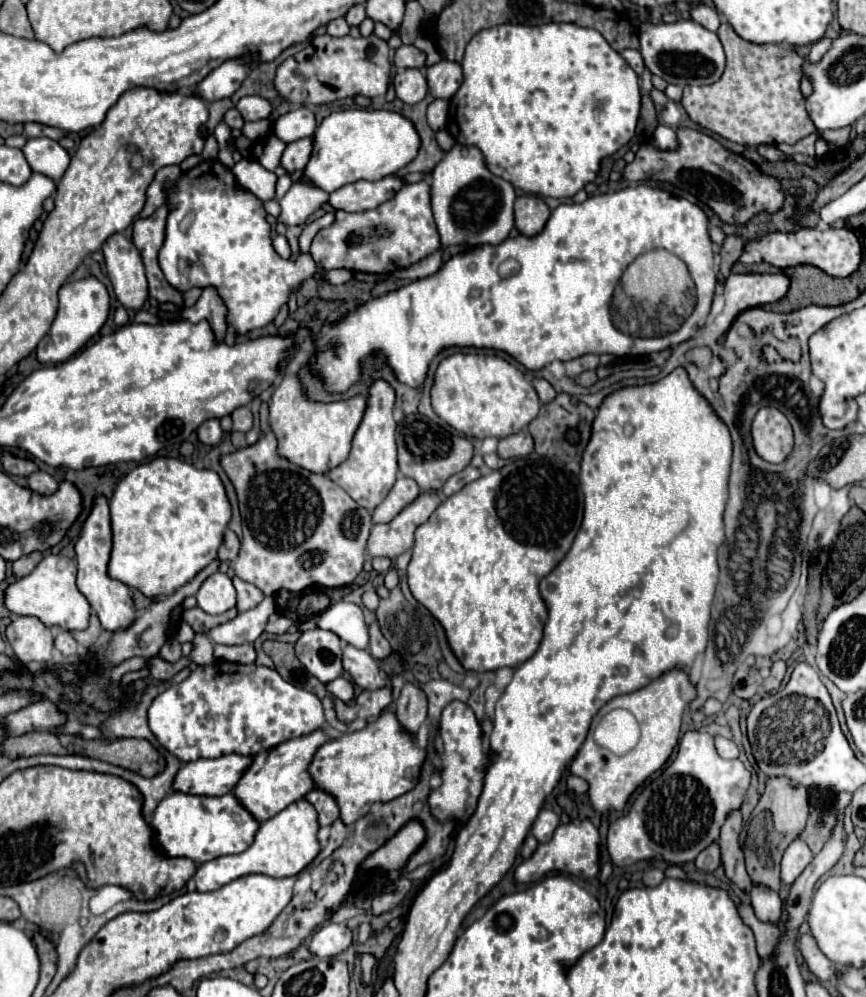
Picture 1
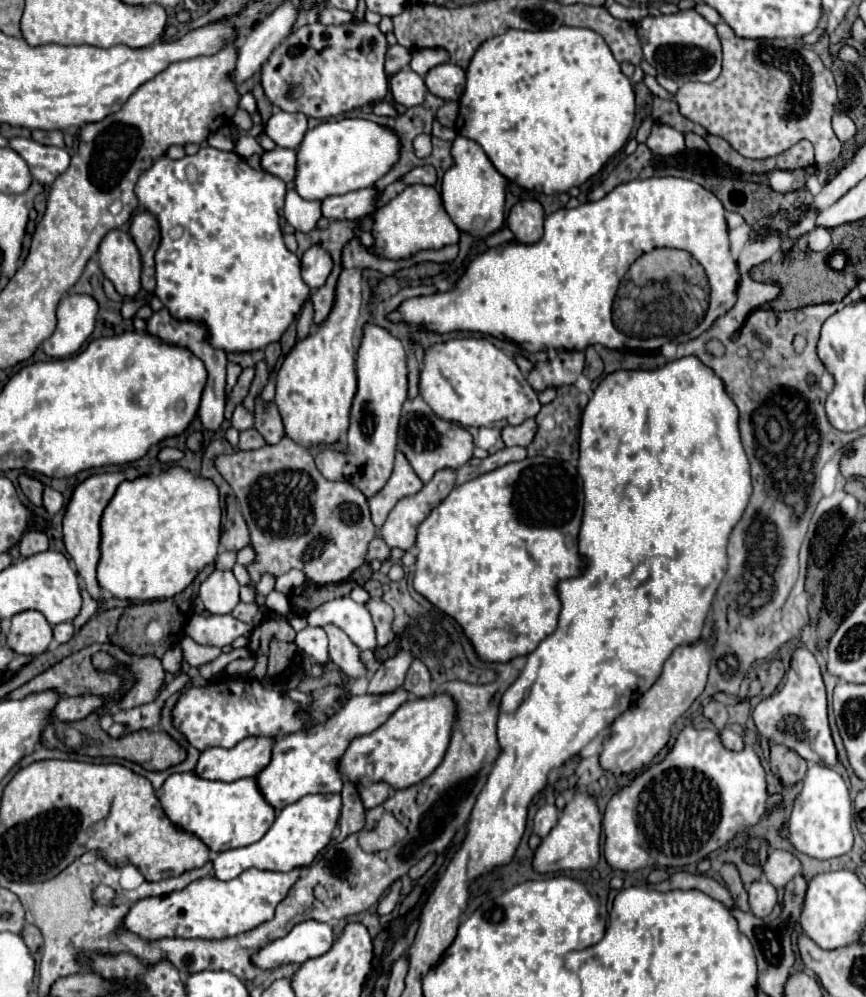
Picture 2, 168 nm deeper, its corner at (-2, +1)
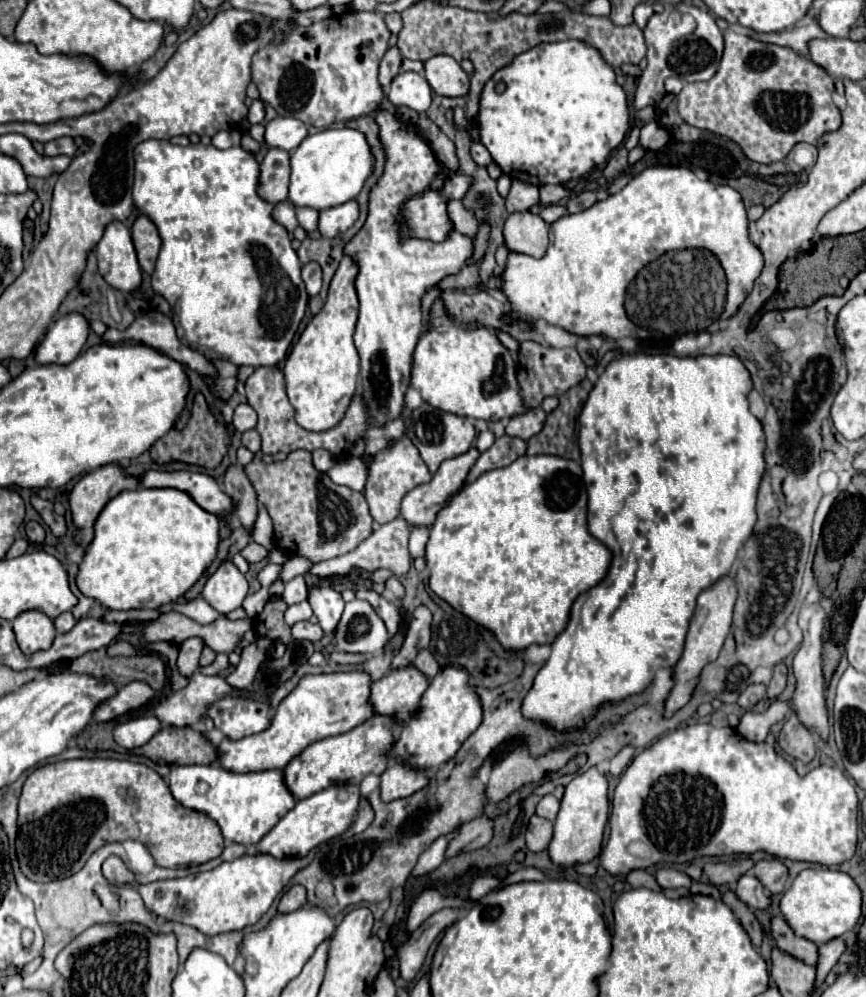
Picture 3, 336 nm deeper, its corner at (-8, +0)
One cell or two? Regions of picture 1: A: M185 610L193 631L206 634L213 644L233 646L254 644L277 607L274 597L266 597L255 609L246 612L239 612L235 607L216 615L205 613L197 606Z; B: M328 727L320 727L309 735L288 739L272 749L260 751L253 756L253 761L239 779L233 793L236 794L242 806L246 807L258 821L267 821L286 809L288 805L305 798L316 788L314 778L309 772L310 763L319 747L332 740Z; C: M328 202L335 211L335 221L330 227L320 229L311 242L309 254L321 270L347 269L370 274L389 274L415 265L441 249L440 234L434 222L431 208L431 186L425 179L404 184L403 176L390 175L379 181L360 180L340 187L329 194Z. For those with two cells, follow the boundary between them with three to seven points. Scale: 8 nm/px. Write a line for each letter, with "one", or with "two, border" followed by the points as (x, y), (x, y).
A: two, border (239, 612), (230, 620), (222, 622), (204, 633)
B: one
C: two, border (404, 185), (391, 198), (373, 208), (355, 212), (348, 212), (346, 210), (336, 211)

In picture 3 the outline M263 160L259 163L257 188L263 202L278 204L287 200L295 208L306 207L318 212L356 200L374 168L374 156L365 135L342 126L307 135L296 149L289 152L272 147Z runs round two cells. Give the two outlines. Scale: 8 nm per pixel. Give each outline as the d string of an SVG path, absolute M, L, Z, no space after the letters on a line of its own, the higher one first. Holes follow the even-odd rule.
M342 126L320 129L314 135L307 135L289 154L290 184L287 201L295 208L306 207L318 212L356 200L374 168L374 156L365 135L356 129Z
M272 147L263 160L259 163L259 198L267 203L282 203L287 200L290 184L290 154Z

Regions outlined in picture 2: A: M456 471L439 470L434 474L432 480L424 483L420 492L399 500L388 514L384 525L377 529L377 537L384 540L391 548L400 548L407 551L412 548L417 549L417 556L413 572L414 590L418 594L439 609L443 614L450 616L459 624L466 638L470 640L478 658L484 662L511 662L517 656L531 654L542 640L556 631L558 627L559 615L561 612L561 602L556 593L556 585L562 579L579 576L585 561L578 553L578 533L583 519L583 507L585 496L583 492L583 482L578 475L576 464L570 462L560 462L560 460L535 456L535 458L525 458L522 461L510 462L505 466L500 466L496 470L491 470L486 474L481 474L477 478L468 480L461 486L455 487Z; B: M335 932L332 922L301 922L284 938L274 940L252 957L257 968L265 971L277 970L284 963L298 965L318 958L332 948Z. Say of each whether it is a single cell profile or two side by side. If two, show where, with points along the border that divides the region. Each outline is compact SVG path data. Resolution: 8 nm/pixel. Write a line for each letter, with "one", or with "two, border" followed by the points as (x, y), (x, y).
A: two, border (454, 486), (417, 526), (415, 547)
B: one

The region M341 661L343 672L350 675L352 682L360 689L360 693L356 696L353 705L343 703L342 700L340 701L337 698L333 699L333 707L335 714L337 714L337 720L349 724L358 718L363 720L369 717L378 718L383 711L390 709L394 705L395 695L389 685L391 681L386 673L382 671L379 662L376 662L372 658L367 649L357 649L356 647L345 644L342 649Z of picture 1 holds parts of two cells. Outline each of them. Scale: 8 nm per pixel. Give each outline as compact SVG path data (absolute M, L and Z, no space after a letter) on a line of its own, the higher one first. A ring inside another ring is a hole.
M345 644L342 649L343 672L348 673L360 690L380 689L389 686L390 679L382 671L379 662L372 658L367 649L357 649Z
M391 686L373 690L360 690L353 705L343 703L340 699L333 699L334 712L337 720L345 724L352 723L355 719L378 718L379 715L394 705L394 693Z

